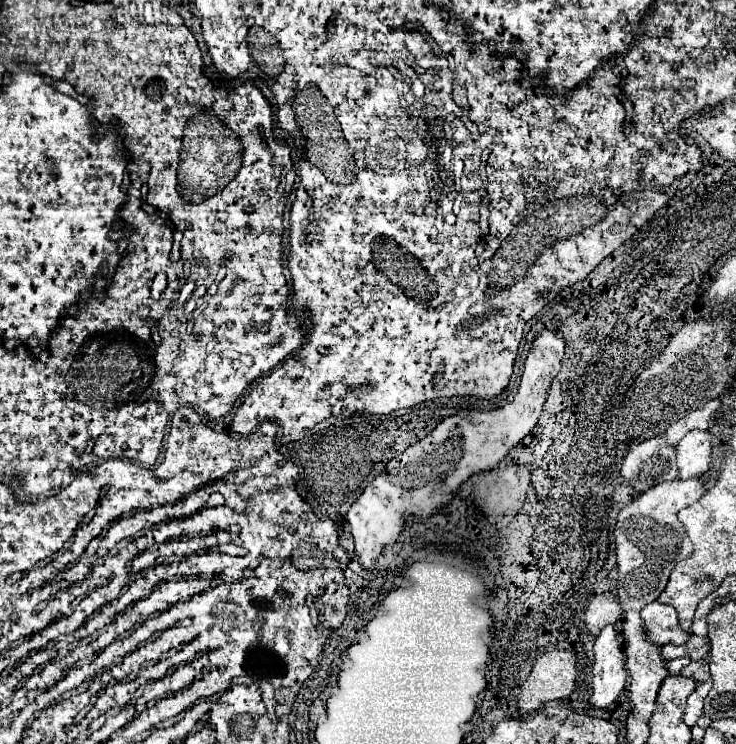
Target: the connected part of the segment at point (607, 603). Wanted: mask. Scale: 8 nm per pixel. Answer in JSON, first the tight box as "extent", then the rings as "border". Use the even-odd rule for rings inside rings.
{"extent":[585,593,623,637],"border":[[[613,593],[597,595],[585,611],[585,625],[587,625],[589,633],[593,633],[597,637],[601,627],[605,627],[609,623],[617,623],[621,619],[621,615],[623,615],[623,609],[619,607],[619,601],[615,599]]]}

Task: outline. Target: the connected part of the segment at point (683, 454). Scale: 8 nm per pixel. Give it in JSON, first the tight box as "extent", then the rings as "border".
{"extent":[677,431,713,477],"border":[[[689,431],[677,445],[677,467],[679,477],[701,477],[711,467],[713,433],[711,431]]]}

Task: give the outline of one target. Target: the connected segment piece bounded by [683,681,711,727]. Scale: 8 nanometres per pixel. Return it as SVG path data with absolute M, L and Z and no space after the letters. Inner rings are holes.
M711 681L697 685L697 689L689 695L687 707L685 707L685 717L683 717L689 727L695 727L695 725L697 725L697 719L699 719L701 713L703 713L703 699L707 697L709 689L711 689Z

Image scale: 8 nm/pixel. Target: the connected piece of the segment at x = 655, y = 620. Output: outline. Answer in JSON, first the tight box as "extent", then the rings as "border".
{"extent":[641,601,693,645],"border":[[[653,601],[645,605],[641,611],[641,617],[645,621],[645,629],[649,635],[649,641],[655,645],[683,645],[693,635],[691,631],[683,631],[677,619],[677,611],[671,605],[663,605],[659,601]]]}

